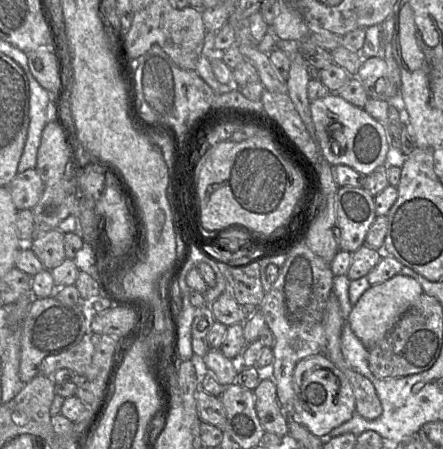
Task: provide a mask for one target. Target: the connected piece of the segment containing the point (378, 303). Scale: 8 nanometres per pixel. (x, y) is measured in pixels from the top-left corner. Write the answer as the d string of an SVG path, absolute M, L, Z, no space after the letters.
M397 274L383 283L371 285L352 306L349 324L353 333L366 348L373 348L423 292L421 285L415 279L402 274Z

